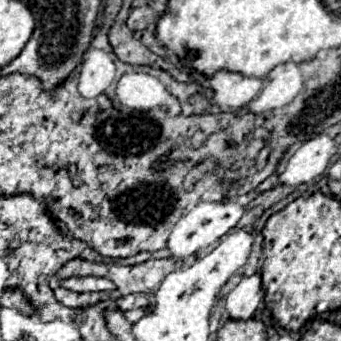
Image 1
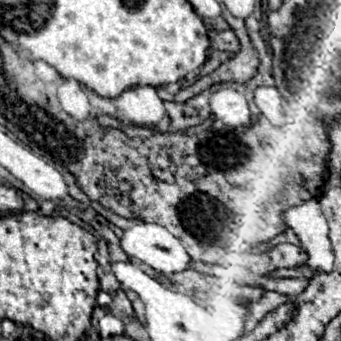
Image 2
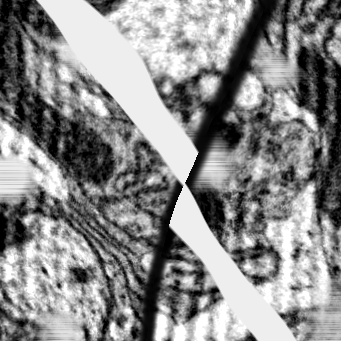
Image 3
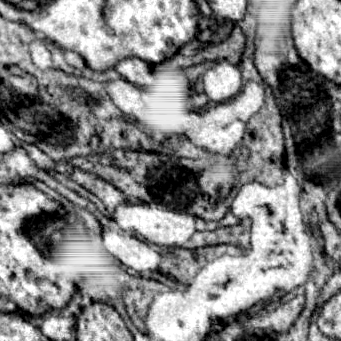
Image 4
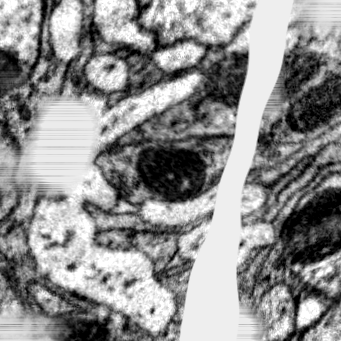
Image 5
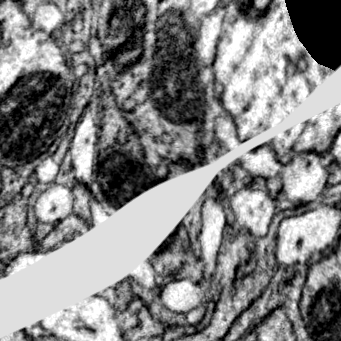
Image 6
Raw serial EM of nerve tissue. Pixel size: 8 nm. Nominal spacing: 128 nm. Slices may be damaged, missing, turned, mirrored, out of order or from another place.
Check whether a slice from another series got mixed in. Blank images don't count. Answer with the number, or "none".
none

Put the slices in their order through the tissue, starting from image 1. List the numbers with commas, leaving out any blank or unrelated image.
1, 2, 3, 4, 5, 6

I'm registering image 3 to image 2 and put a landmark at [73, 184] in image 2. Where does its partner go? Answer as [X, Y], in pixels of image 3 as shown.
[83, 197]

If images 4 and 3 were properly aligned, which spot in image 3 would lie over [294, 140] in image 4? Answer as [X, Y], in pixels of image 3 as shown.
[325, 160]

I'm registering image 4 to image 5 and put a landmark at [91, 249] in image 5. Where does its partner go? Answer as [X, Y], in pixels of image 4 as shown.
[254, 256]

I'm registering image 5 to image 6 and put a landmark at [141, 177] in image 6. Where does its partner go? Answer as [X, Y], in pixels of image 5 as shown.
[163, 150]

